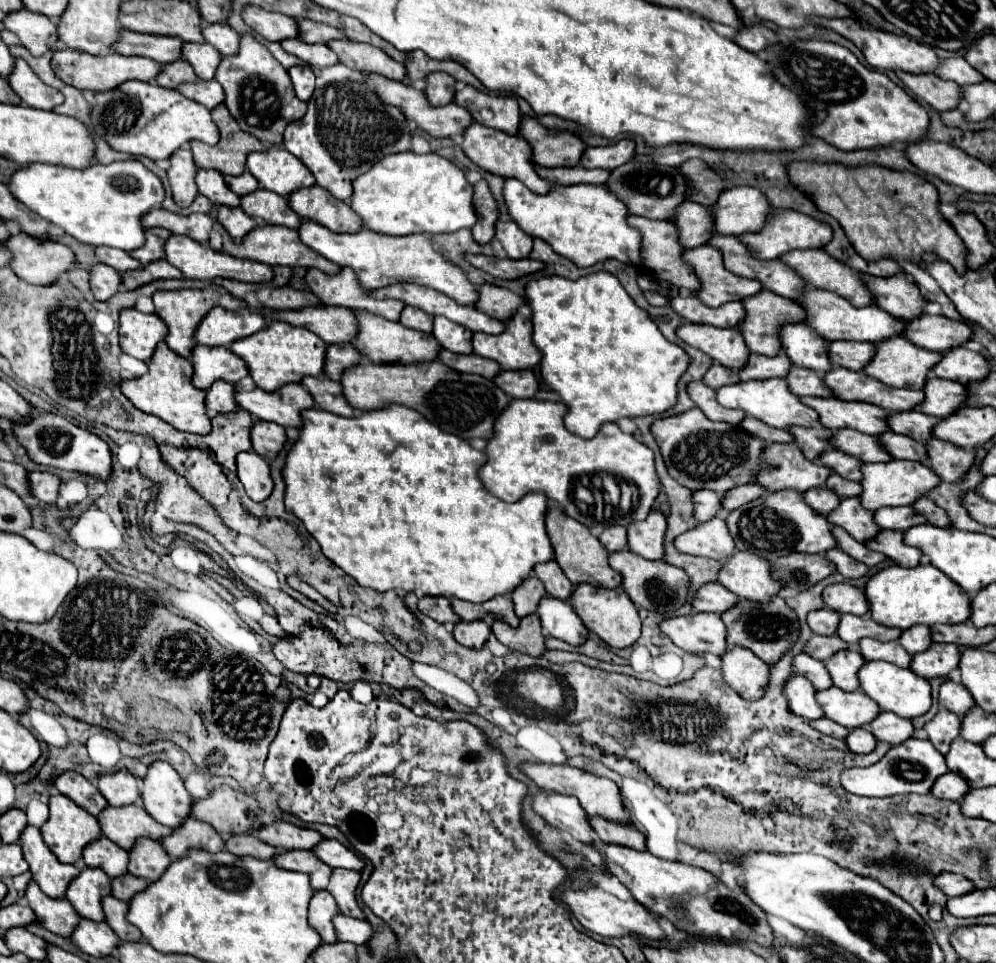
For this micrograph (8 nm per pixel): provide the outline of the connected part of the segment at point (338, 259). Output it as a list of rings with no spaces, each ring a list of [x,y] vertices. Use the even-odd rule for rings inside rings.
[[[308,218],[302,220],[298,234],[300,234],[300,240],[320,256],[332,260],[338,266],[352,268],[358,276],[360,286],[364,286],[366,290],[382,288],[396,282],[416,282],[416,284],[424,284],[428,288],[440,290],[442,294],[448,294],[452,300],[460,304],[474,304],[478,298],[476,286],[468,280],[468,276],[458,266],[446,262],[444,256],[434,250],[430,238],[424,234],[386,236],[386,234],[372,232],[368,228],[362,228],[354,234],[336,234]]]

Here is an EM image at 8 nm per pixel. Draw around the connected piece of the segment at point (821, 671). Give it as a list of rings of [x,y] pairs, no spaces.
[[[798,654],[794,656],[794,672],[808,678],[812,682],[812,686],[816,686],[816,690],[826,690],[832,686],[832,680],[824,668],[824,662],[810,658],[808,654]]]

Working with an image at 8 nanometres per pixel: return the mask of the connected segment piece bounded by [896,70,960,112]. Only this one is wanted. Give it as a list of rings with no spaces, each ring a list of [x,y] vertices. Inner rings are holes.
[[[896,70],[898,78],[924,102],[928,102],[938,112],[954,110],[960,104],[960,86],[956,82],[946,82],[942,78],[936,78],[936,74],[906,74],[902,70]]]

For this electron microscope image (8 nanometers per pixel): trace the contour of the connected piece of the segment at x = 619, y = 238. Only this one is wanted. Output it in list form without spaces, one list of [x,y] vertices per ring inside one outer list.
[[[506,178],[504,188],[502,188],[502,196],[504,196],[504,204],[508,208],[510,218],[520,226],[520,230],[524,230],[530,236],[542,238],[560,256],[572,260],[576,266],[586,268],[586,266],[592,266],[600,260],[614,258],[614,260],[620,260],[624,264],[640,268],[640,232],[626,224],[626,216],[628,216],[626,204],[620,202],[616,196],[612,196],[612,192],[606,186],[592,186],[592,184],[556,186],[556,184],[550,184],[550,190],[546,194],[536,194],[536,192],[528,190],[520,180]]]

